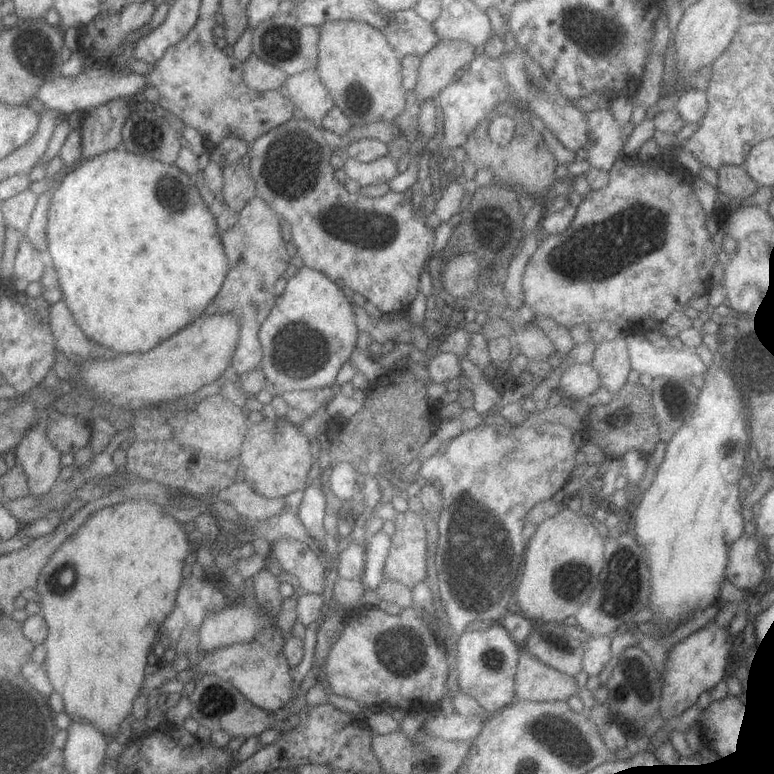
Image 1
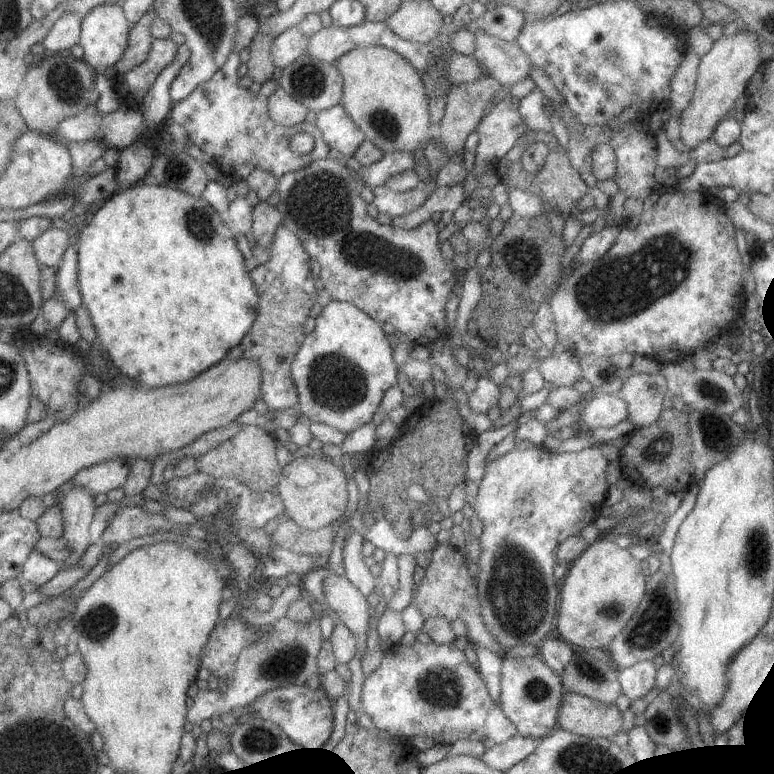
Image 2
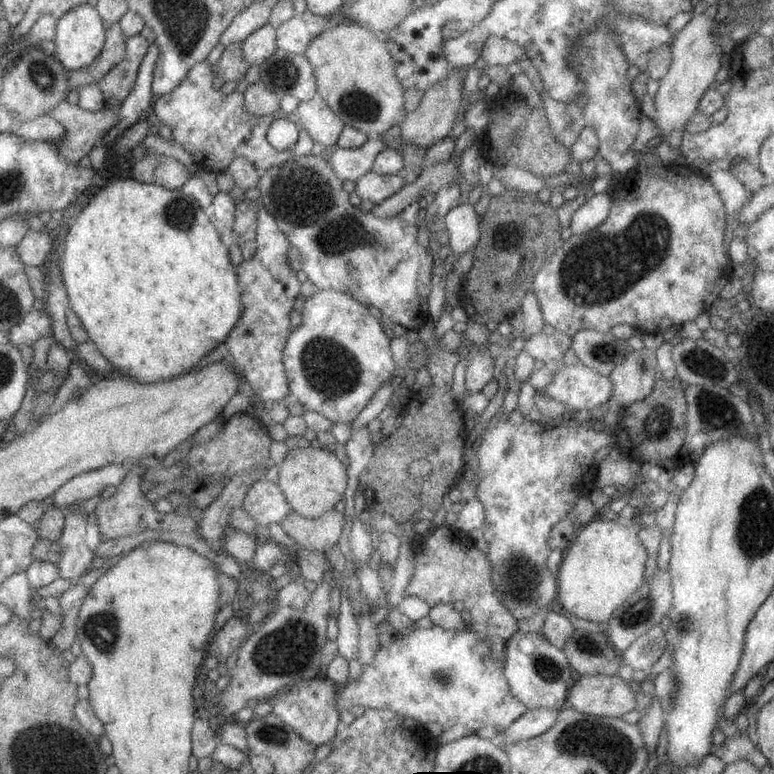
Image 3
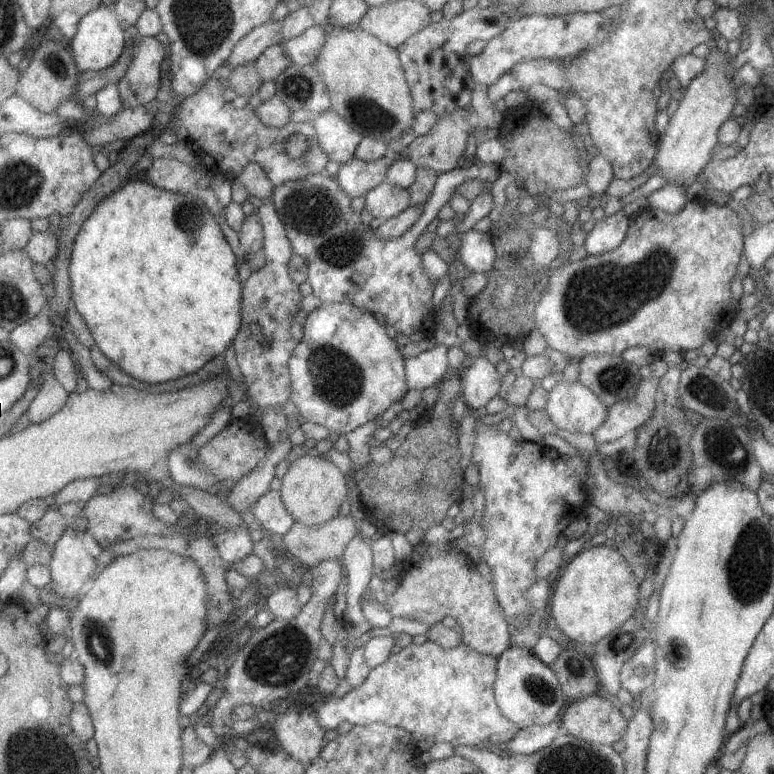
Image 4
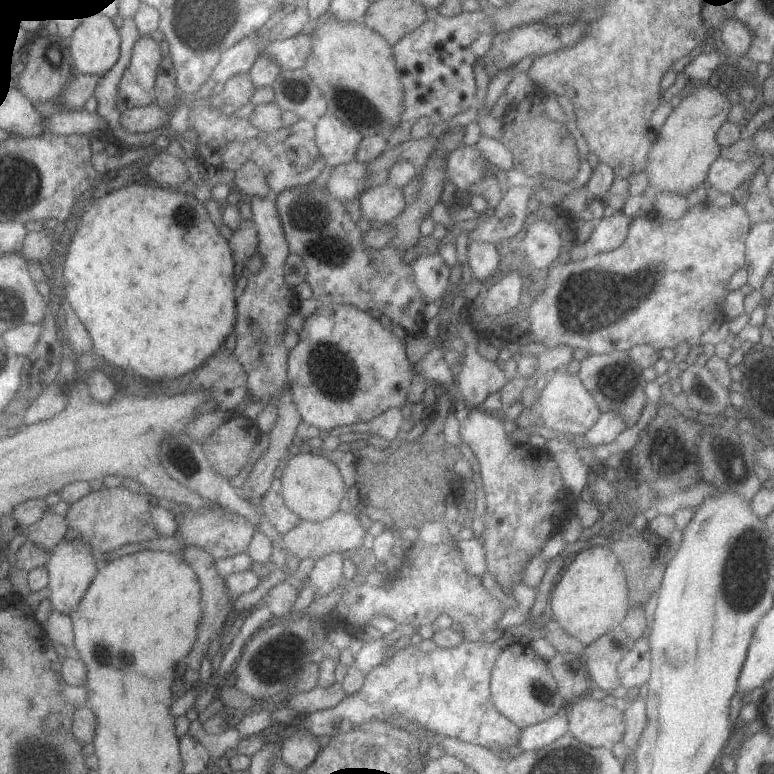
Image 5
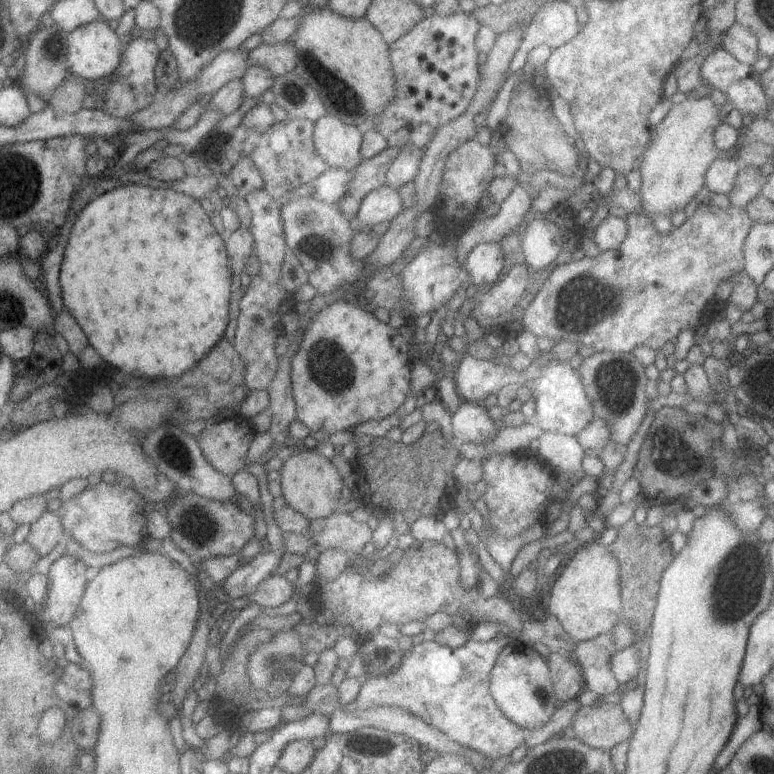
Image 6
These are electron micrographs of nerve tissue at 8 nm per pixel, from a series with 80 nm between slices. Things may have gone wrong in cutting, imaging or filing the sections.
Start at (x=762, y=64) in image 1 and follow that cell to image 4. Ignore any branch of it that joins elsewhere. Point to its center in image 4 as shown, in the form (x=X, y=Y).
(x=773, y=142)

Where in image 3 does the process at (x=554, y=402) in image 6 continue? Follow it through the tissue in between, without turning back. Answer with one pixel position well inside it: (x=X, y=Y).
(x=580, y=389)

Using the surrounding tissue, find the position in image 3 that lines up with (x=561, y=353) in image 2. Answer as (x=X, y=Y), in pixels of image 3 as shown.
(x=553, y=331)

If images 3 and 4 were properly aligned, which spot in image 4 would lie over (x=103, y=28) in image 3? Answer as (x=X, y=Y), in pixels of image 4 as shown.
(x=125, y=30)

